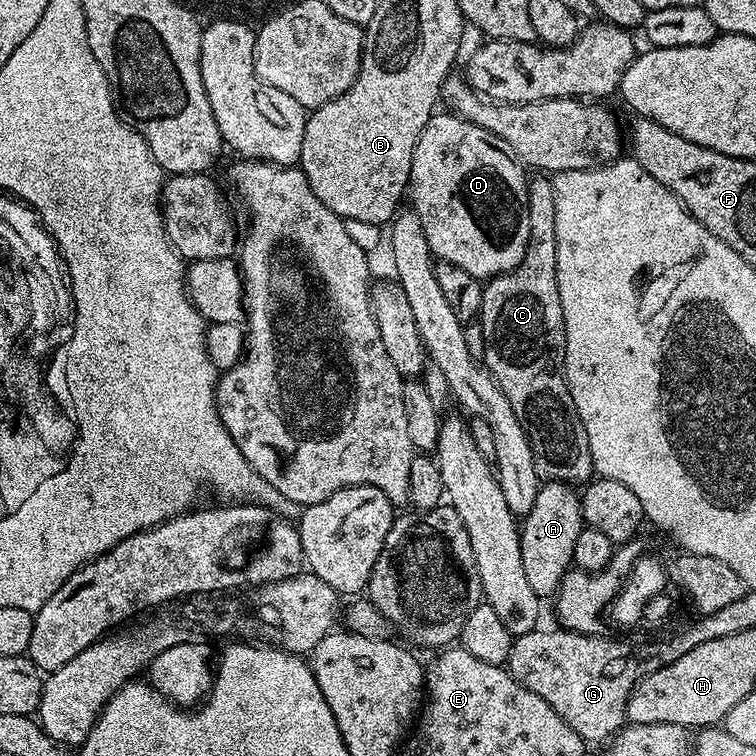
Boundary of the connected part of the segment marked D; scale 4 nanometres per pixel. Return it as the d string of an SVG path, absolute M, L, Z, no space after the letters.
M455 114L440 115L432 115L430 122L424 127L422 134L418 138L418 146L414 146L414 158L412 159L410 178L408 179L410 200L412 196L412 205L410 206L420 218L421 228L425 232L426 240L429 242L429 249L436 260L454 262L454 266L459 266L461 270L467 270L468 273L474 274L474 278L478 278L481 282L487 282L494 276L514 270L523 261L527 252L528 242L531 238L530 210L528 209L530 176L527 176L529 173L526 171L525 165L521 164L514 153L504 145L502 138L498 138L490 130L486 130L474 122L463 120L461 116Z

